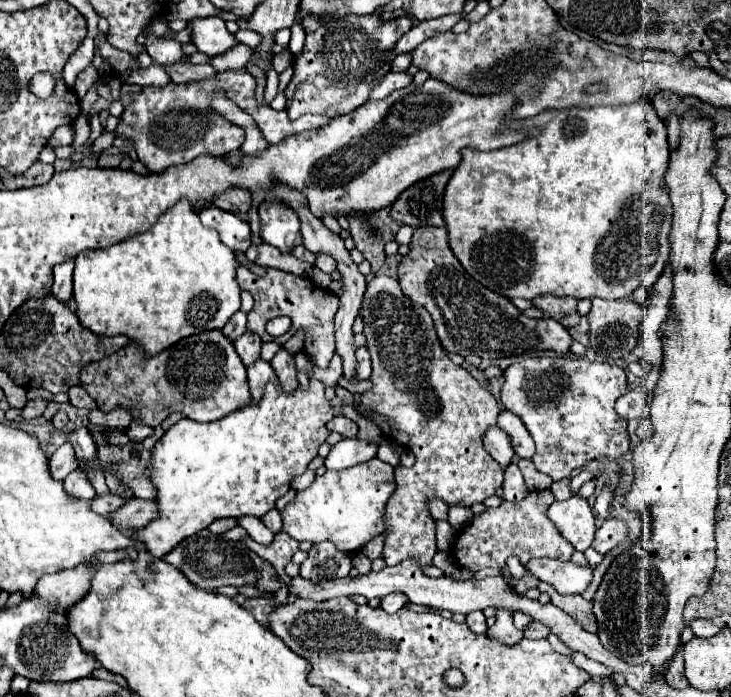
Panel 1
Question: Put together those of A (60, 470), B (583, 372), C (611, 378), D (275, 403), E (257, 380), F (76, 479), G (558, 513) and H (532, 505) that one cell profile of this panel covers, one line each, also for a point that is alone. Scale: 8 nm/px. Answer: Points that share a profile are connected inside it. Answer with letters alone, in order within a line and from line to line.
A
B C
D
E
F
G
H

